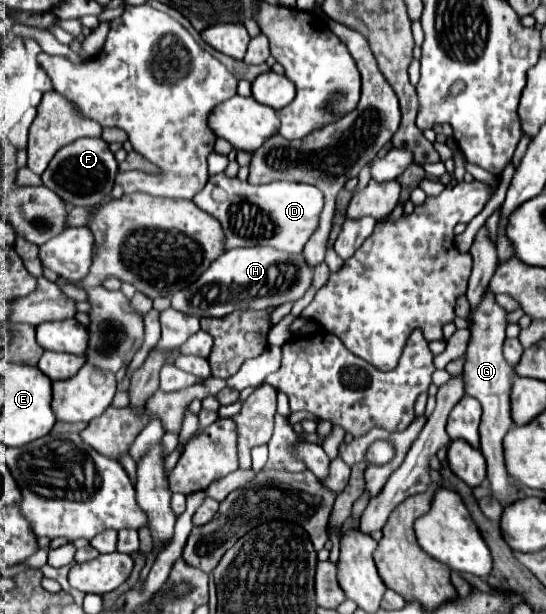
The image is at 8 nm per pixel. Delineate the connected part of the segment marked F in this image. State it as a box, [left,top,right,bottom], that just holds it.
[42,137,118,205]

